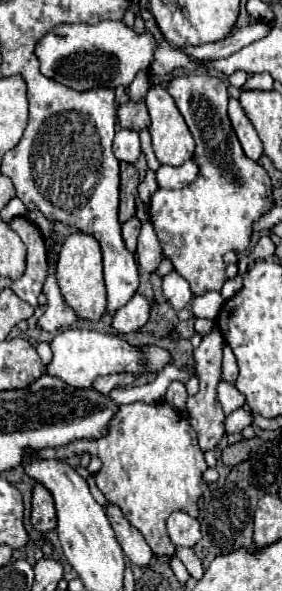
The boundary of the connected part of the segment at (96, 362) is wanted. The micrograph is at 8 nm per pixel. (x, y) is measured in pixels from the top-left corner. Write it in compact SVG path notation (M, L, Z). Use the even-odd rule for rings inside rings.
M64 329L54 335L50 347L52 347L54 357L48 365L44 365L44 375L58 377L76 389L92 387L92 383L102 375L120 373L120 371L130 371L136 375L146 373L146 371L158 373L164 365L170 363L170 355L164 349L158 349L158 347L140 349L140 347L130 345L122 337L104 335L104 333L90 331L90 329Z

